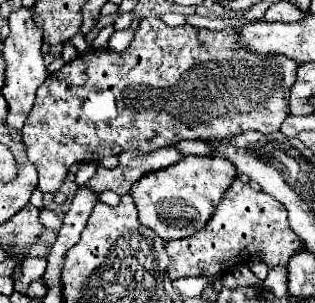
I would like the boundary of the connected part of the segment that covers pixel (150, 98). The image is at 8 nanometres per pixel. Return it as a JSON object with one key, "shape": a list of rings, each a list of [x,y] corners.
{"shape":[[[149,17],[143,19],[135,31],[135,55],[127,51],[117,53],[113,49],[89,49],[51,73],[37,89],[35,105],[21,129],[27,157],[39,173],[39,191],[55,193],[63,185],[69,167],[75,163],[101,161],[103,157],[131,149],[151,153],[183,139],[211,141],[237,137],[245,131],[279,131],[289,115],[285,91],[295,83],[299,65],[289,57],[267,57],[267,81],[271,87],[263,87],[263,57],[259,57],[259,53],[239,53],[235,41],[239,41],[235,29],[209,31],[191,25],[167,27],[159,17]]]}

